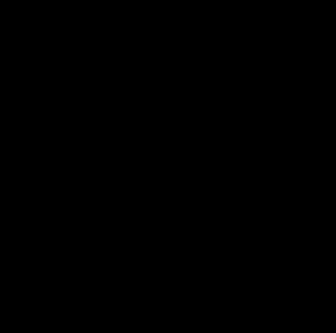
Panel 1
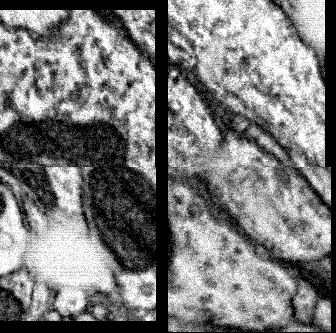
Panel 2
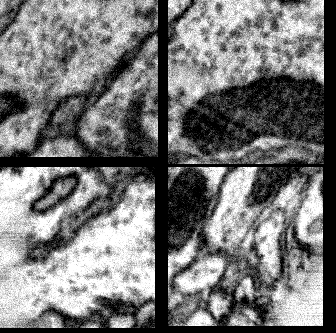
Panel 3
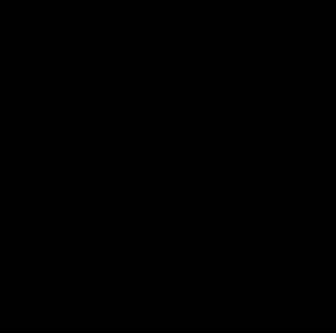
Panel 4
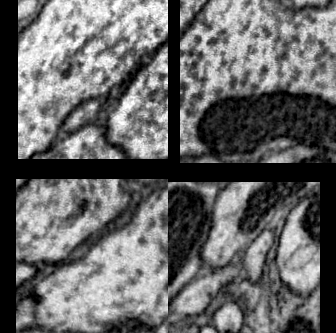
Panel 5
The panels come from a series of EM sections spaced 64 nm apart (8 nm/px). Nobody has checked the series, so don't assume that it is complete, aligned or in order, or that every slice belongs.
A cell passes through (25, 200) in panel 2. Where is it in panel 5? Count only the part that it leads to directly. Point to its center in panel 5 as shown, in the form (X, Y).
(253, 261)

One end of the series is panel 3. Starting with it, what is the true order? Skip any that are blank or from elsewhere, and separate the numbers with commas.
3, 5, 2

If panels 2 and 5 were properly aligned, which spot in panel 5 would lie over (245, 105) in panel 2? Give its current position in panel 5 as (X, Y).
(92, 85)

